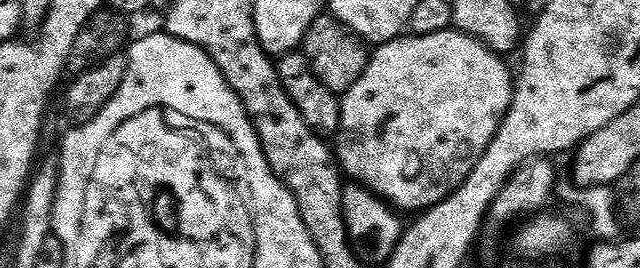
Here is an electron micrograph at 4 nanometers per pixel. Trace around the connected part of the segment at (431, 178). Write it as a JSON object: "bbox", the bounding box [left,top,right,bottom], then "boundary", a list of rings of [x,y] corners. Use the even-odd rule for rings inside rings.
{"bbox":[335,30,515,214],"boundary":[[[456,30],[426,36],[405,34],[374,52],[361,77],[340,97],[335,160],[350,181],[368,188],[386,204],[402,213],[420,214],[446,200],[468,178],[505,117],[515,80],[498,53]]]}

